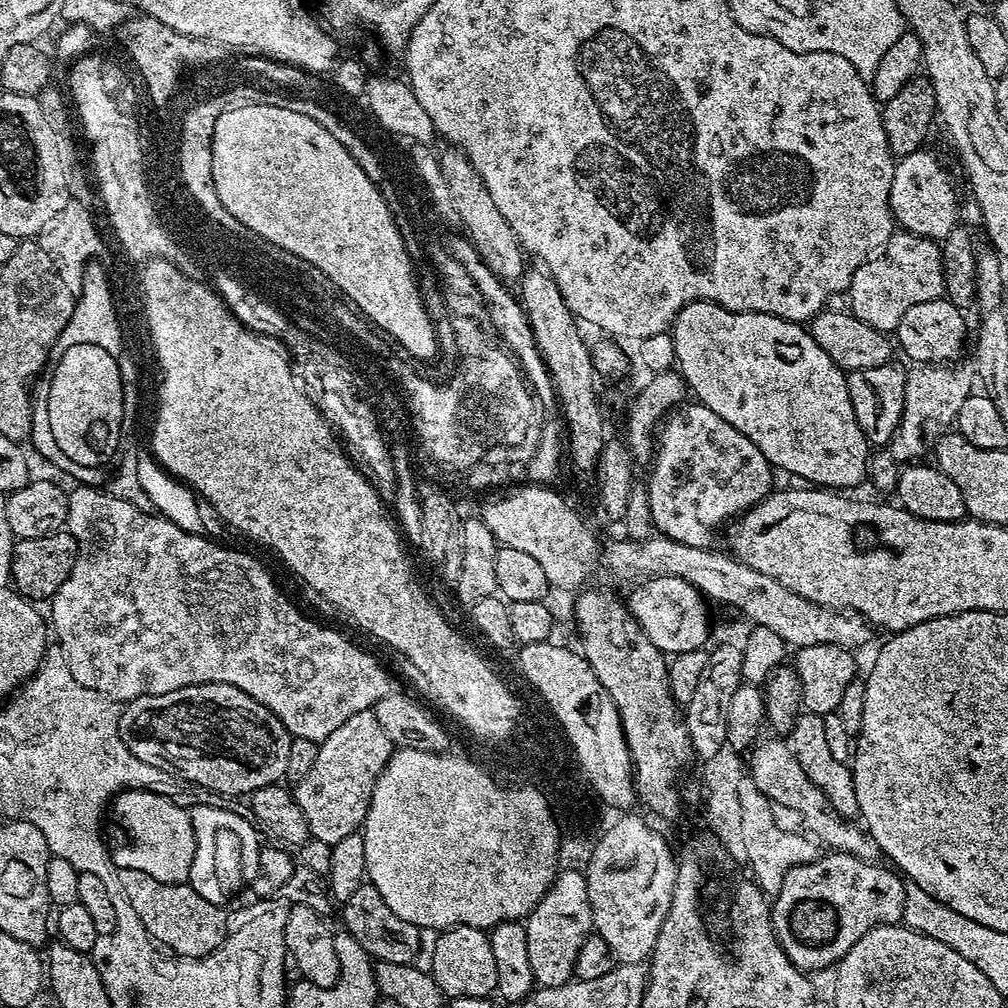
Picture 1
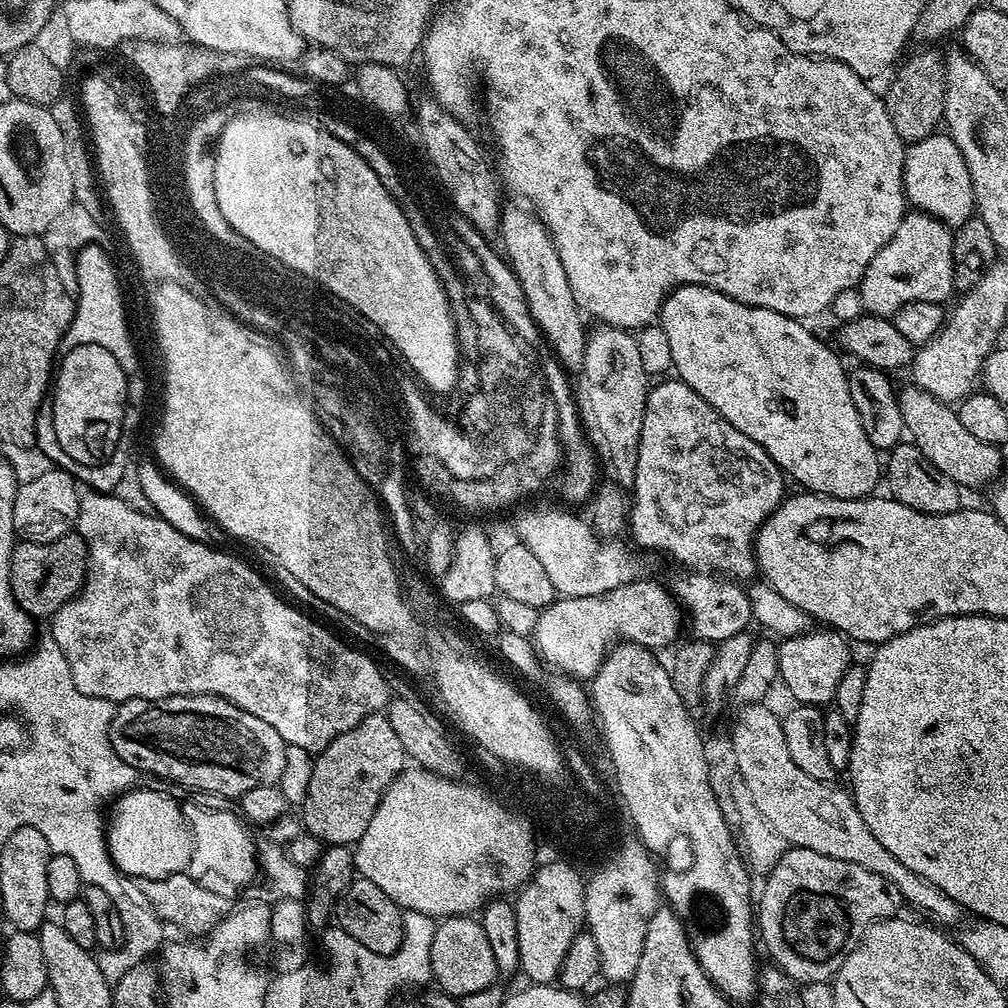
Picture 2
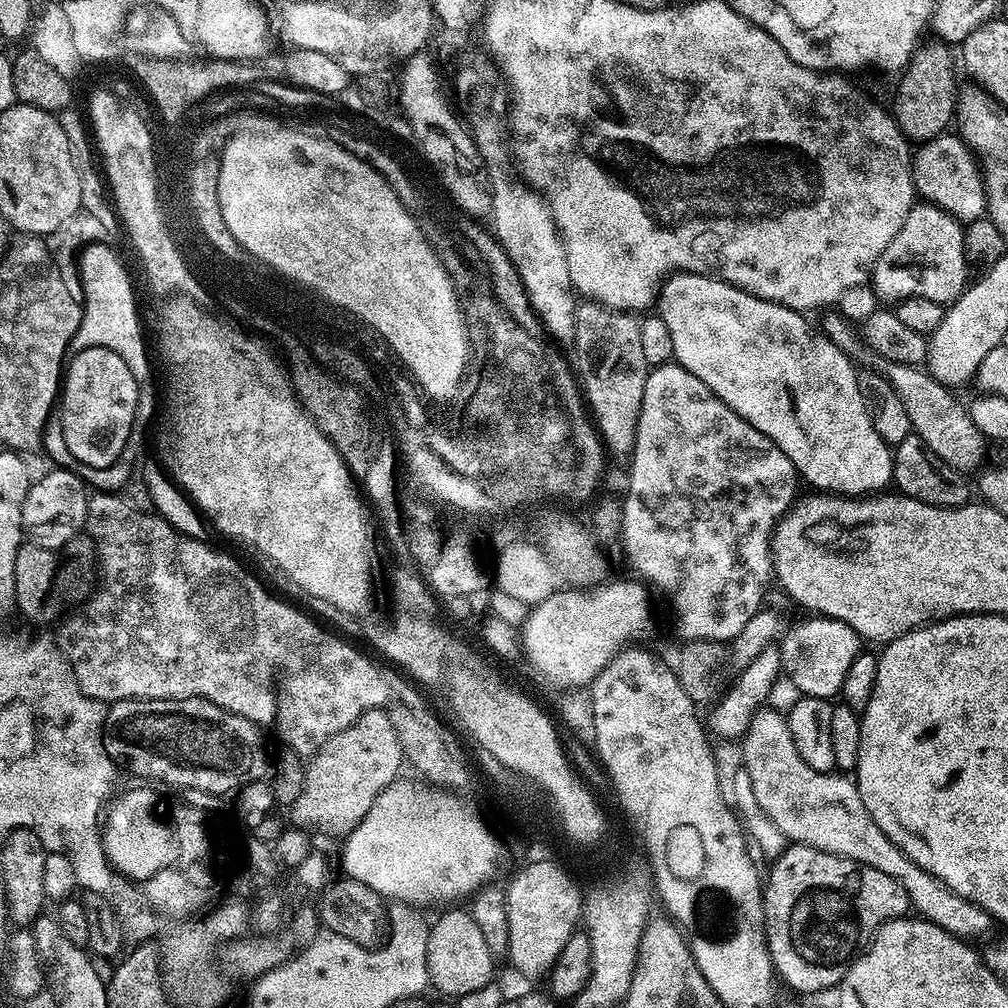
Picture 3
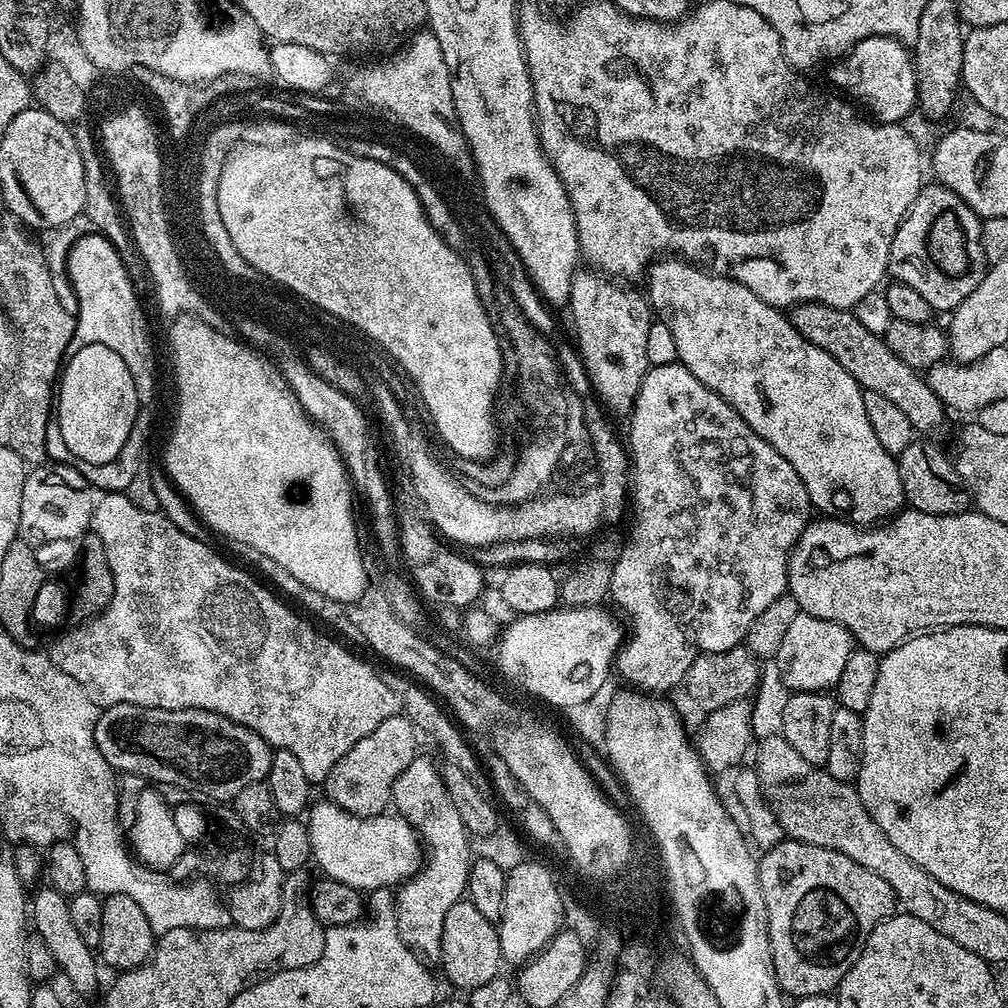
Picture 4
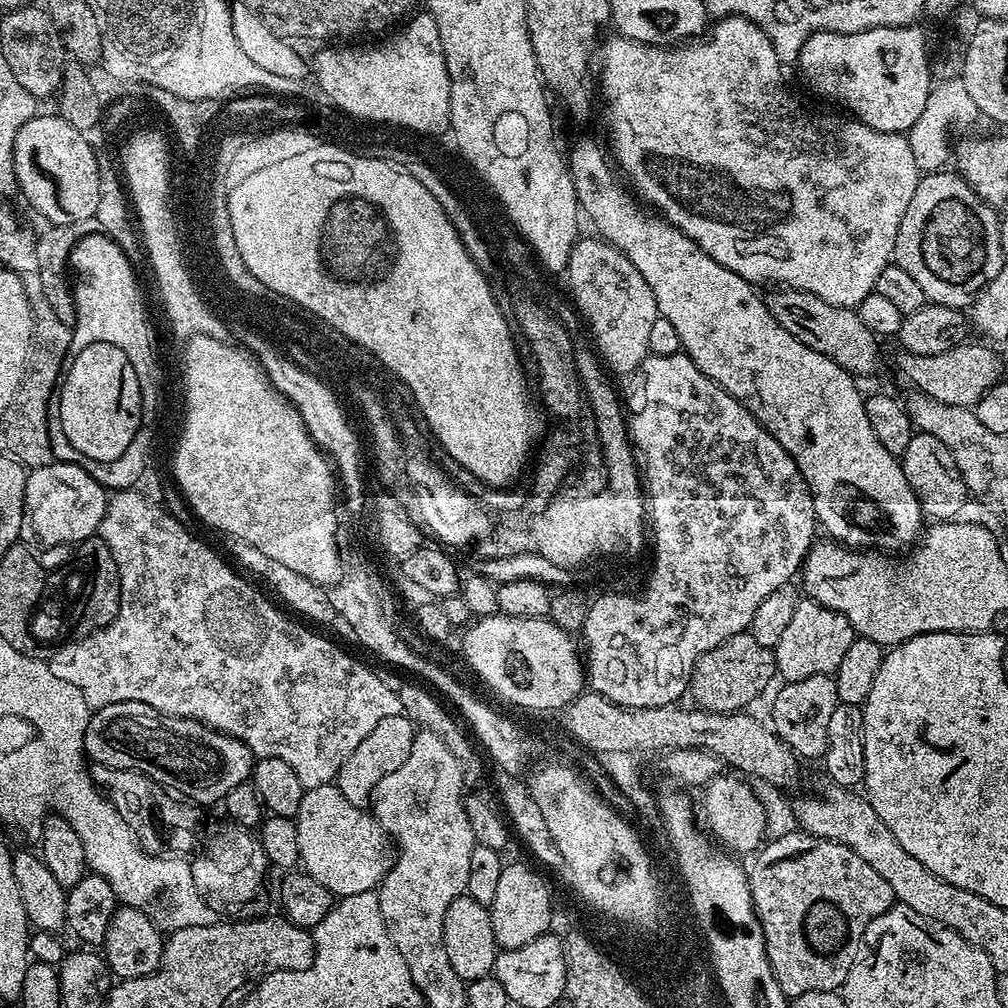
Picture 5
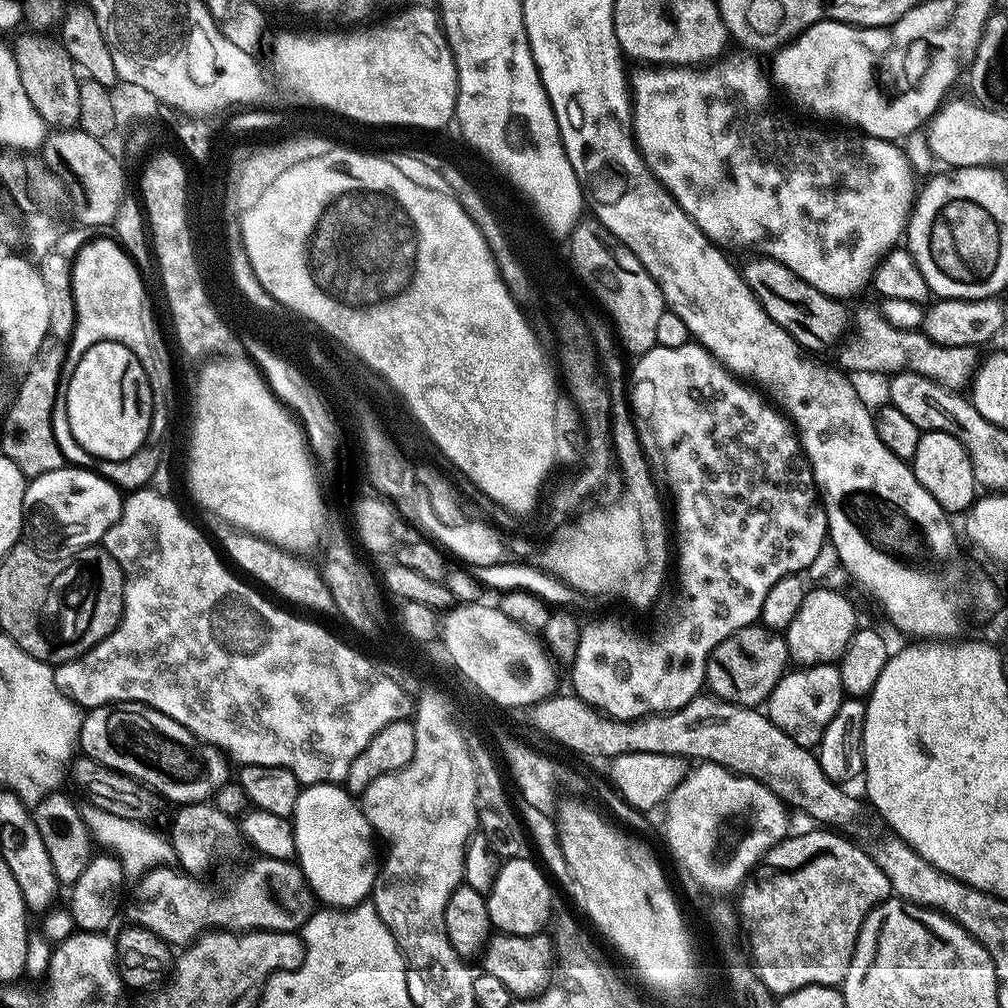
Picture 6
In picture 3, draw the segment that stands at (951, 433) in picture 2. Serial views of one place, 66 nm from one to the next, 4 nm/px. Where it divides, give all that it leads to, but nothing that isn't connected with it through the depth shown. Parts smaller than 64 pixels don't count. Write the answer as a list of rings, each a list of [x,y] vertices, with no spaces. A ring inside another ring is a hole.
[[[888,364],[886,380],[906,406],[912,431],[937,461],[945,460],[952,468],[972,468],[983,454],[986,441],[968,416],[967,407],[951,396],[949,389],[929,376],[923,367],[910,364]]]

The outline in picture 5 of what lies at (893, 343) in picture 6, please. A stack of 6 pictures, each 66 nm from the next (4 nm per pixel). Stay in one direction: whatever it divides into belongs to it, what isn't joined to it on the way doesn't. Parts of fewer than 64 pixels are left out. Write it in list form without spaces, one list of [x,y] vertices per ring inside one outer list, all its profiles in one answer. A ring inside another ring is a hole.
[[[961,342],[956,347],[942,354],[919,356],[913,352],[901,355],[900,368],[904,376],[919,391],[925,392],[930,398],[942,402],[946,406],[962,406],[975,409],[976,403],[994,387],[1001,383],[1004,364],[1000,356],[992,348],[984,344],[968,344]]]

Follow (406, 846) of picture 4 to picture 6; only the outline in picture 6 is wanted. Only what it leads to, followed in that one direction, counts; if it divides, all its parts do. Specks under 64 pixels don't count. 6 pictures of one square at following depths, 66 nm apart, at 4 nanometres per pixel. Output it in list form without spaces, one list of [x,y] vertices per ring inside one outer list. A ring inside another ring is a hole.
[[[310,784],[301,787],[298,806],[294,806],[294,814],[290,819],[296,843],[294,860],[299,864],[317,901],[333,908],[352,908],[356,904],[365,903],[369,899],[378,871],[377,841],[357,797],[340,784]]]

